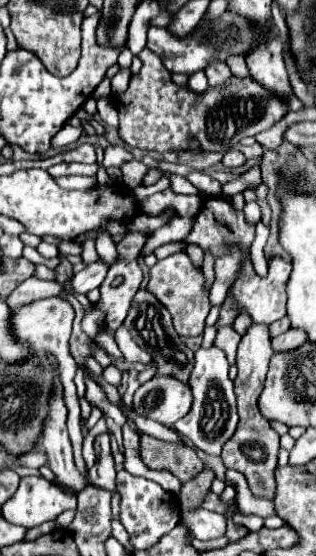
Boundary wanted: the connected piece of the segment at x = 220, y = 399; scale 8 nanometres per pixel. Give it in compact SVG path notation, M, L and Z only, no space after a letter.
M215 343L205 349L199 347L195 351L195 367L189 379L191 391L193 391L193 407L191 411L181 417L173 429L187 437L197 449L203 449L209 455L219 455L221 447L231 435L235 433L237 427L237 405L235 405L235 393L233 393L233 381L229 379L229 361L223 349L219 349Z

